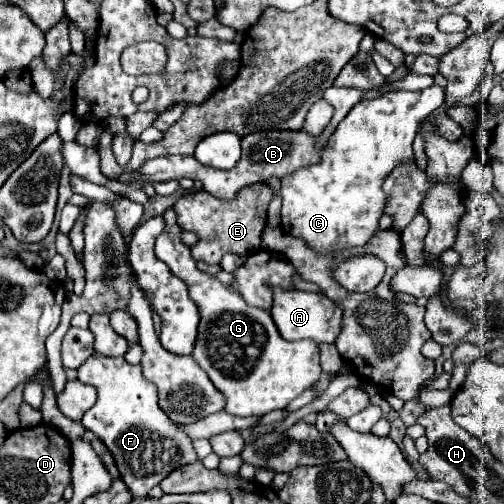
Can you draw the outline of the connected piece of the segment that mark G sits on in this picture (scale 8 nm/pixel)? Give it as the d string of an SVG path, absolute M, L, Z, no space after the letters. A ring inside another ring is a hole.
M166 209L162 213L164 217L164 231L158 235L156 239L156 257L162 259L170 271L174 275L178 275L186 285L188 291L192 295L192 301L196 301L196 305L200 307L202 319L200 319L200 327L198 327L198 339L196 339L196 347L192 357L196 359L196 363L210 375L210 381L216 385L216 389L226 397L226 411L232 415L240 415L240 417L250 417L250 415L264 415L270 413L274 409L284 409L292 399L296 399L300 393L304 393L306 389L314 387L320 379L322 367L320 367L320 349L316 343L312 341L284 341L270 317L270 313L260 311L256 307L248 307L244 303L244 299L240 299L240 295L236 295L236 291L228 289L224 283L216 281L212 275L202 273L196 269L196 261L190 255L190 247L182 243L182 227L178 223L178 217L172 209Z

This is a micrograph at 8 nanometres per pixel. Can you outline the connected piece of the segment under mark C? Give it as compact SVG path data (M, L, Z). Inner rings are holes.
M432 85L422 91L392 91L372 101L356 103L350 113L338 123L328 145L320 153L320 161L298 169L282 177L280 194L282 197L282 223L284 231L292 237L304 239L304 243L318 253L334 253L350 247L364 247L372 235L378 231L378 221L384 215L386 193L382 191L384 179L400 163L414 163L412 141L416 137L418 123L426 119L444 103L444 89Z

